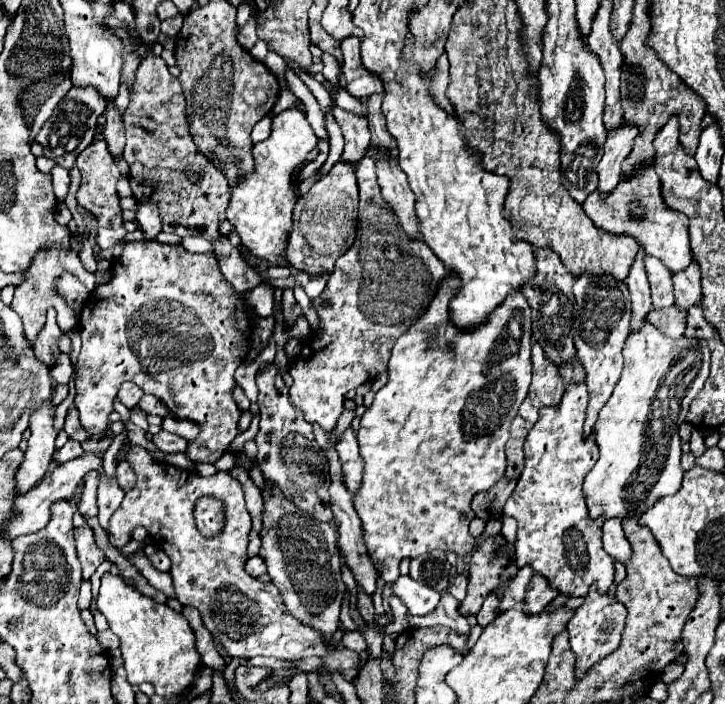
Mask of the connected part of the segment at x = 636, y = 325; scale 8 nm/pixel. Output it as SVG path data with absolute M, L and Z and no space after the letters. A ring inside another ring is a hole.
M644 250L638 252L638 258L630 270L630 276L626 278L626 286L630 292L630 302L632 302L632 320L630 320L630 332L638 332L642 328L642 322L646 314L652 310L652 300L650 300L650 286L648 278L644 274Z

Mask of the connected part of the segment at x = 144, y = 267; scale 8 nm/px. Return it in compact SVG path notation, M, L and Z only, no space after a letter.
M128 242L124 246L124 252L118 260L114 260L112 264L112 280L108 284L102 284L98 286L86 300L84 308L82 308L82 314L80 314L80 322L78 322L78 328L80 328L80 336L82 336L82 350L80 350L80 356L74 364L76 368L76 408L80 412L80 424L84 426L84 430L88 434L100 434L108 428L108 416L110 412L114 412L112 408L112 400L118 392L118 386L126 380L132 380L136 382L138 386L144 386L144 392L150 392L150 394L156 394L158 400L162 400L170 412L176 416L176 418L182 418L182 420L192 420L194 424L198 424L200 428L200 434L188 442L188 448L186 448L186 456L192 460L192 462L208 462L208 464L214 464L218 458L222 458L222 454L228 450L228 444L236 438L238 434L238 406L236 402L232 400L232 390L236 386L236 380L234 380L234 370L240 366L240 362L244 362L246 354L248 354L248 336L252 332L252 324L250 324L250 318L248 318L248 304L250 304L250 310L254 310L254 314L258 316L270 316L272 314L272 306L274 306L274 290L266 284L260 284L252 290L248 290L248 296L246 294L238 294L232 284L222 276L222 272L218 270L218 262L214 258L214 254L190 254L188 250L184 250L182 246L170 246L170 244L160 244L160 242Z

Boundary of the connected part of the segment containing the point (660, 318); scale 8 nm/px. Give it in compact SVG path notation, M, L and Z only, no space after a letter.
M670 306L668 310L652 310L648 314L648 322L654 324L662 334L670 338L680 338L686 328L686 314L676 310L676 306Z

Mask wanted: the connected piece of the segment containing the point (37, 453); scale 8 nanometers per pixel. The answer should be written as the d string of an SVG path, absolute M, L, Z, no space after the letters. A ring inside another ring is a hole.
M48 398L36 414L30 418L30 432L32 436L28 438L28 450L24 456L24 462L16 474L18 482L18 494L28 492L30 488L38 486L40 480L44 478L52 456L54 456L54 442L56 442L56 432L54 432L54 406L50 406Z

